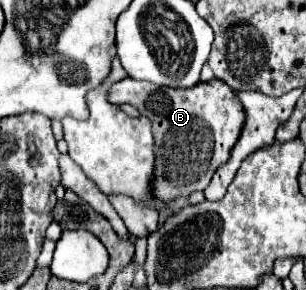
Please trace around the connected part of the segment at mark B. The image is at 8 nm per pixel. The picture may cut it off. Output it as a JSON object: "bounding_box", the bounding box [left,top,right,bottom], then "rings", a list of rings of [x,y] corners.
{"bounding_box":[109,78,245,204],"rings":[[[125,78],[109,88],[109,102],[131,104],[151,120],[155,138],[153,196],[157,196],[163,204],[187,198],[197,190],[205,190],[213,172],[229,160],[229,152],[233,150],[237,136],[241,136],[241,124],[245,124],[241,100],[237,100],[237,94],[217,78],[199,82],[187,90],[157,88],[155,84]]]}

